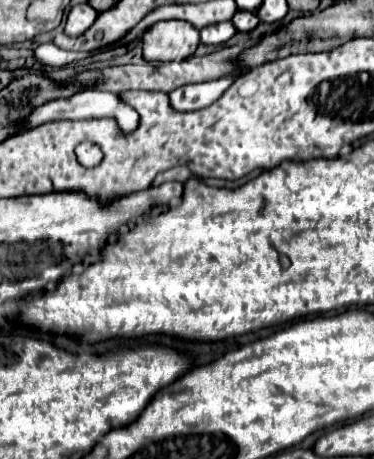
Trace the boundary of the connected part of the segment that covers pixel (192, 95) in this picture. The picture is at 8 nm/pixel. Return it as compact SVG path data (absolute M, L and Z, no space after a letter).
M233 72L229 76L221 76L217 80L211 82L203 82L203 84L189 84L189 86L181 86L177 90L173 90L169 94L169 104L173 110L177 112L191 112L191 110L199 110L205 108L209 104L213 104L227 88L229 84L237 78L239 74Z

